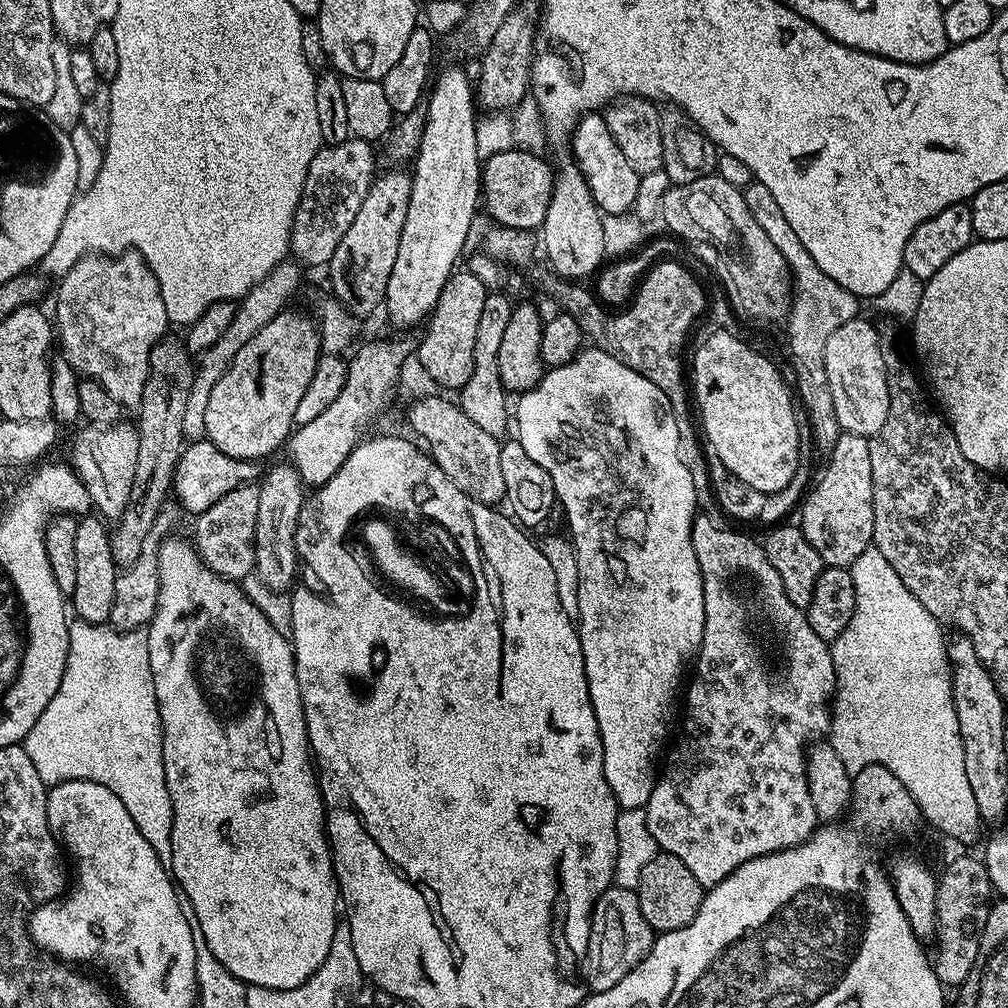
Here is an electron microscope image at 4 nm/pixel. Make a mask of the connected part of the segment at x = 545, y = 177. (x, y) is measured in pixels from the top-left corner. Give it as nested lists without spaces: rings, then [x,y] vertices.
[[[516,147],[494,154],[481,167],[481,197],[484,210],[502,228],[539,229],[546,218],[556,173],[543,155],[526,153]]]

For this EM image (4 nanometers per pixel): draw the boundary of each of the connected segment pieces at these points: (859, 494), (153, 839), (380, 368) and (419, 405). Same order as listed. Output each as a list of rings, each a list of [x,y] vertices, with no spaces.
[[[841,431],[828,456],[828,469],[824,477],[811,485],[799,509],[798,526],[806,534],[806,542],[818,550],[825,565],[830,568],[848,568],[858,558],[858,554],[862,554],[862,550],[872,544],[874,486],[870,478],[868,441],[869,437]]]
[[[79,618],[73,619],[68,625],[68,657],[66,658],[66,670],[62,674],[62,682],[58,686],[58,694],[50,698],[50,706],[42,710],[42,718],[30,726],[30,734],[22,741],[26,754],[30,754],[30,762],[34,762],[34,770],[38,770],[38,778],[46,785],[61,784],[71,780],[85,780],[86,782],[98,782],[98,786],[106,786],[110,794],[118,794],[122,806],[126,806],[126,811],[130,818],[134,818],[134,826],[154,846],[154,854],[165,866],[172,863],[172,823],[174,822],[174,810],[170,802],[170,790],[166,790],[166,770],[162,762],[162,718],[158,714],[158,698],[154,694],[154,674],[150,674],[150,646],[148,645],[147,631],[137,630],[135,632],[120,632],[108,624],[87,624]]]
[[[372,340],[362,344],[351,353],[352,360],[350,356],[347,361],[348,377],[338,398],[334,398],[318,418],[299,425],[286,441],[287,463],[300,473],[305,485],[319,486],[330,482],[330,478],[342,470],[346,458],[367,433],[364,431],[368,424],[374,423],[391,406],[396,396],[396,383],[400,380],[400,367],[408,351],[414,348],[413,342],[408,340]]]
[[[424,396],[421,400],[416,400],[412,404],[412,409],[408,412],[408,420],[412,423],[412,428],[421,436],[423,447],[431,456],[434,463],[444,471],[446,478],[458,486],[458,490],[465,492],[470,498],[489,506],[499,505],[506,497],[506,482],[502,479],[502,458],[500,457],[501,441],[495,436],[486,434],[460,408],[459,403],[443,400],[440,396]]]

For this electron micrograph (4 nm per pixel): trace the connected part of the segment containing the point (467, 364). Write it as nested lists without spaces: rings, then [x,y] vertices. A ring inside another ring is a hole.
[[[457,270],[453,272],[451,278],[446,282],[446,286],[442,286],[442,294],[438,298],[436,303],[436,308],[432,311],[430,319],[427,321],[426,329],[428,328],[428,333],[425,334],[424,338],[421,340],[420,344],[418,342],[418,352],[420,348],[420,364],[424,367],[424,372],[433,380],[436,384],[441,384],[444,388],[453,388],[453,390],[459,390],[466,386],[466,382],[470,382],[470,374],[474,370],[474,346],[478,342],[478,322],[482,319],[482,302],[486,302],[488,297],[489,289],[484,288],[484,284],[475,276],[472,272],[463,272],[463,270]]]

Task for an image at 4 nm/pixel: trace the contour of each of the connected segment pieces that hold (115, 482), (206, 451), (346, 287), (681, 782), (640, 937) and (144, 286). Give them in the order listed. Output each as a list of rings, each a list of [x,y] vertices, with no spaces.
[[[117,422],[105,428],[93,428],[84,426],[84,429],[72,440],[72,457],[70,463],[80,482],[84,484],[84,490],[90,504],[101,517],[120,517],[130,502],[130,490],[134,486],[134,469],[138,466],[138,434],[135,423]]]
[[[206,438],[191,441],[180,454],[180,461],[172,479],[171,491],[174,493],[175,503],[181,509],[199,514],[210,510],[218,498],[226,498],[230,490],[243,484],[259,481],[262,476],[261,465],[255,460],[239,460],[230,458],[230,454],[222,454],[218,446],[214,446]]]
[[[381,171],[373,179],[354,222],[350,222],[350,230],[346,230],[342,242],[338,242],[338,250],[334,250],[326,265],[332,279],[331,295],[342,301],[357,318],[368,316],[383,305],[390,270],[394,270],[394,262],[398,259],[398,242],[402,238],[402,225],[406,223],[406,210],[410,210],[412,172],[392,171],[396,172]]]
[[[697,515],[695,522],[692,523],[692,541],[694,552],[698,554],[698,568],[702,574],[706,610],[706,626],[702,634],[700,651],[694,661],[696,677],[688,688],[688,709],[684,712],[684,729],[680,732],[680,741],[677,742],[676,749],[669,754],[668,761],[665,764],[663,761],[662,771],[656,777],[656,785],[652,787],[652,793],[644,808],[646,822],[650,826],[650,834],[654,834],[657,849],[674,854],[674,858],[682,858],[690,874],[698,878],[698,882],[705,890],[722,882],[722,878],[729,876],[735,868],[748,860],[793,848],[812,837],[818,827],[818,819],[807,785],[806,749],[813,742],[829,735],[832,727],[832,705],[836,695],[836,675],[829,641],[818,638],[818,634],[814,634],[810,626],[807,611],[790,602],[782,586],[782,578],[778,578],[778,570],[774,570],[774,566],[770,566],[770,558],[766,558],[763,543],[744,532],[723,528],[708,516],[711,515]]]
[[[613,886],[596,899],[592,907],[592,929],[588,939],[588,980],[586,988],[589,993],[610,990],[615,986],[646,954],[652,949],[654,933],[650,922],[642,918],[642,906],[638,902],[635,891],[630,888]]]
[[[133,251],[123,256],[84,256],[68,273],[59,277],[58,284],[54,332],[58,337],[58,348],[64,351],[61,352],[63,359],[77,374],[98,382],[114,402],[122,406],[139,405],[148,377],[150,350],[165,339],[167,332],[164,331],[170,328],[166,302],[162,302],[160,287],[146,261]]]

